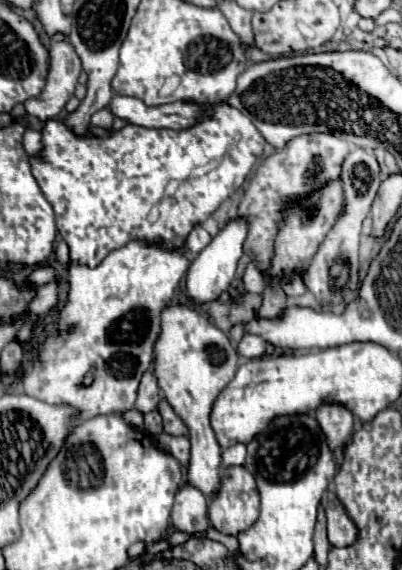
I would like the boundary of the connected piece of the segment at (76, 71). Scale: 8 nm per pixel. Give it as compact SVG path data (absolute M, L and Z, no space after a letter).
M52 38L50 58L50 74L42 94L24 102L26 112L40 120L56 118L64 110L68 100L74 96L78 76L82 72L80 58L76 58L76 52L66 38Z

